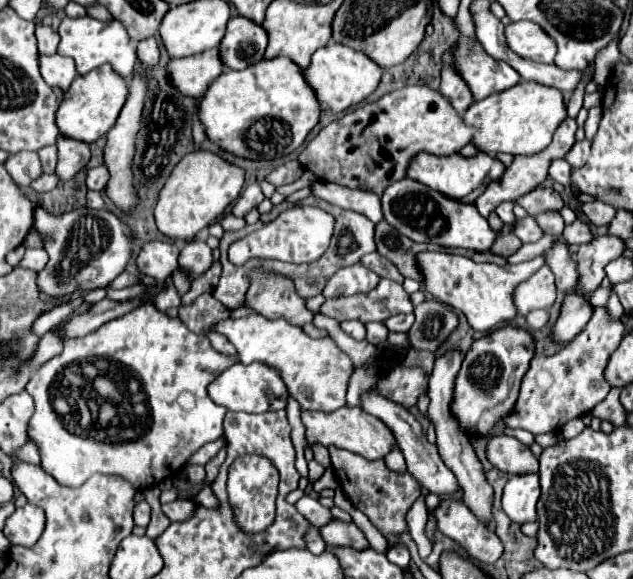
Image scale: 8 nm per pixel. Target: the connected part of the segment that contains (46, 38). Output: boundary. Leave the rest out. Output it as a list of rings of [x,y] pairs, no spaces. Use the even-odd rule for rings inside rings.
[[[36,24],[36,40],[38,40],[38,52],[42,54],[54,54],[60,42],[58,32],[54,32],[46,24]]]

